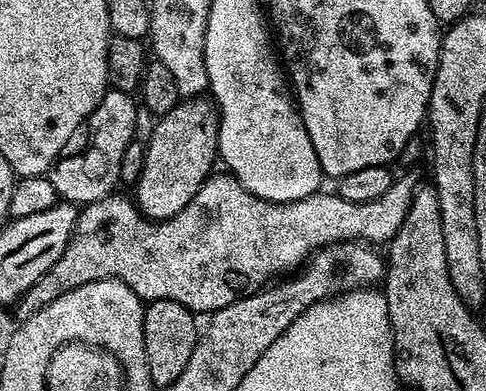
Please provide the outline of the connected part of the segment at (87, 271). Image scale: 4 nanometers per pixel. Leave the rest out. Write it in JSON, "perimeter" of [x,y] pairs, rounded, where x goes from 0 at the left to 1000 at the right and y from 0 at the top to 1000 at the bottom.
{"perimeter":[[[477,448],[447,450],[428,453],[409,478],[401,509],[393,509],[368,550],[342,565],[311,565],[290,552],[290,537],[267,506],[263,514],[243,499],[226,499],[173,527],[160,542],[150,598],[130,652],[121,652],[107,683],[33,772],[37,813],[49,816],[72,806],[72,795],[88,795],[97,775],[121,765],[121,754],[138,754],[138,744],[154,744],[154,734],[171,734],[171,724],[226,714],[270,734],[292,772],[352,765],[401,806],[436,806],[444,790],[537,747],[572,703],[595,703],[617,691],[644,650],[693,616],[755,616],[770,632],[790,629],[809,614],[821,581],[829,581],[850,496],[862,481],[862,463],[854,455],[819,450],[796,499],[745,524],[695,504],[685,488],[654,488],[632,509],[599,519],[566,519],[512,494]]]}

